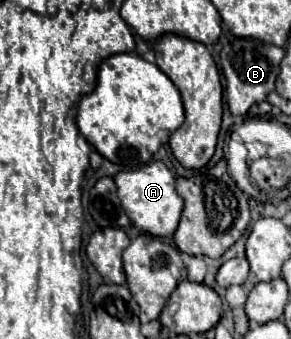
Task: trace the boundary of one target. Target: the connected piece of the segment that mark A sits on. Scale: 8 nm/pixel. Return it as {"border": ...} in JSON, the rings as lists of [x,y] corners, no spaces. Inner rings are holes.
{"border":[[[150,161],[132,171],[120,171],[114,181],[120,203],[124,205],[124,211],[136,229],[154,237],[170,237],[176,231],[184,201],[176,193],[174,177],[162,161]]]}

